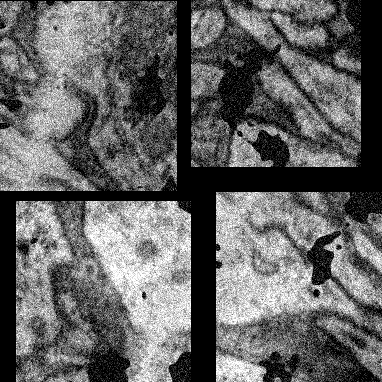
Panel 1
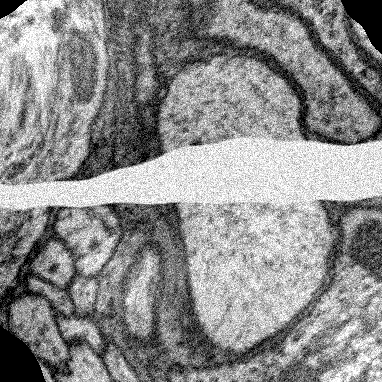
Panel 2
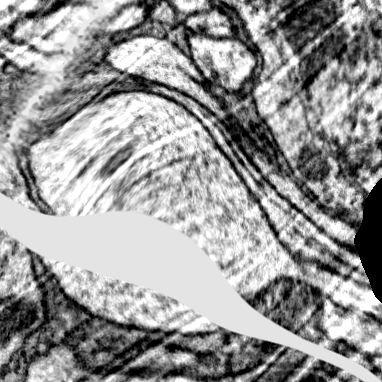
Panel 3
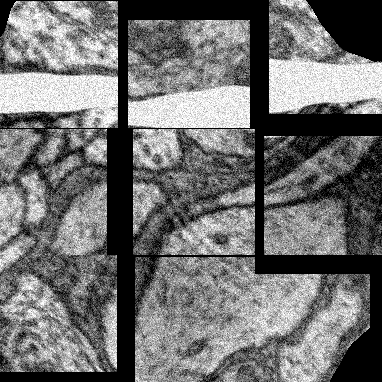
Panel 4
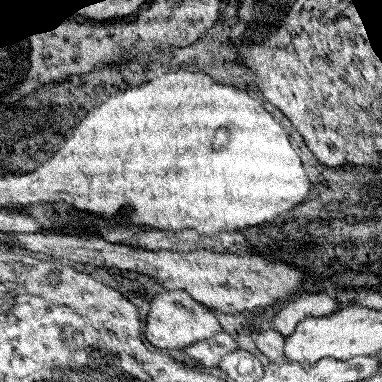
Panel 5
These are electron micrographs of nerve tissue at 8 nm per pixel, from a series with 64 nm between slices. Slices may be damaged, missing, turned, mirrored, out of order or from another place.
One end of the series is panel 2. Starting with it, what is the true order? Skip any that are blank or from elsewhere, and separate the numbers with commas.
2, 4, 3, 5, 1

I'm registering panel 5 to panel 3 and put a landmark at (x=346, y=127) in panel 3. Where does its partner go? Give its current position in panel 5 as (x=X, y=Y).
(x=40, y=322)

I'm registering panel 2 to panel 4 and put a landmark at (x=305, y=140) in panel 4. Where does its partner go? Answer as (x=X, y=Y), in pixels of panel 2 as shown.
(x=114, y=51)

